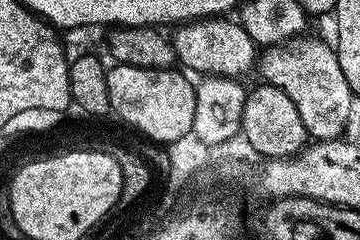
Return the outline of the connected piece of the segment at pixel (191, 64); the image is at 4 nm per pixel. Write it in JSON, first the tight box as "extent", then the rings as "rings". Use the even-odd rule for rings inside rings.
{"extent":[169,17,257,77],"rings":[[[204,17],[201,19],[192,19],[184,21],[174,28],[175,31],[169,35],[169,46],[175,51],[176,60],[188,72],[199,71],[200,76],[205,75],[225,75],[228,77],[242,76],[242,71],[247,70],[257,57],[257,45],[249,37],[249,33],[245,33],[243,26],[231,17]]]}

